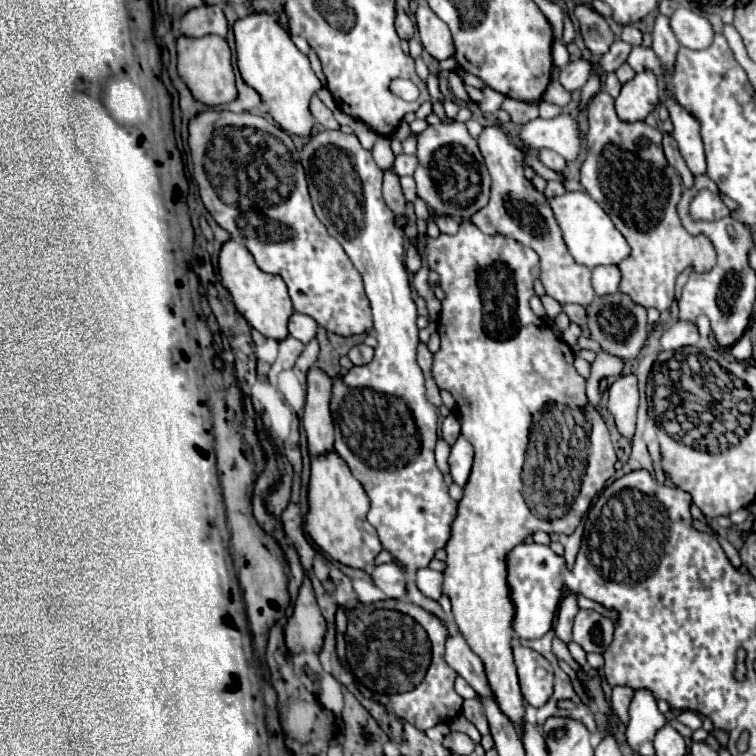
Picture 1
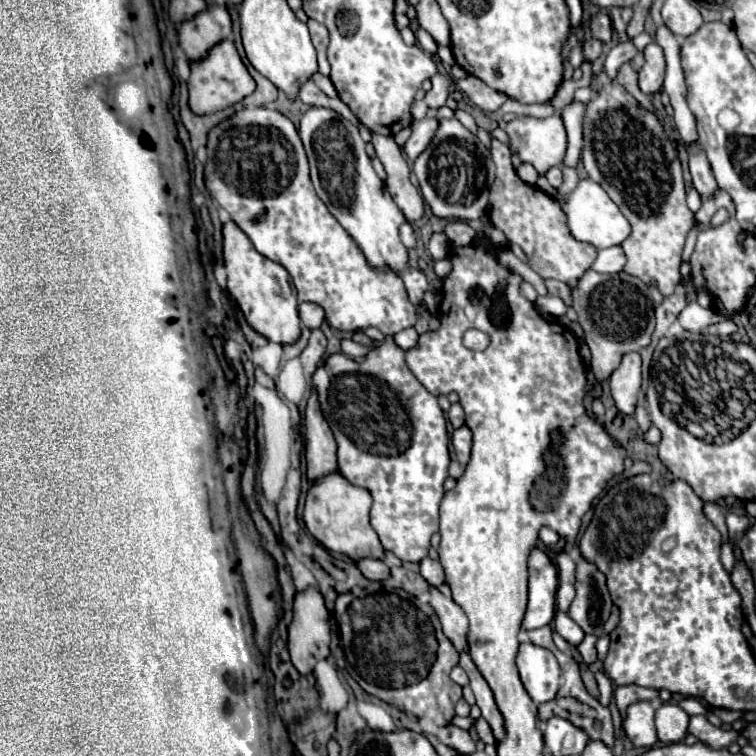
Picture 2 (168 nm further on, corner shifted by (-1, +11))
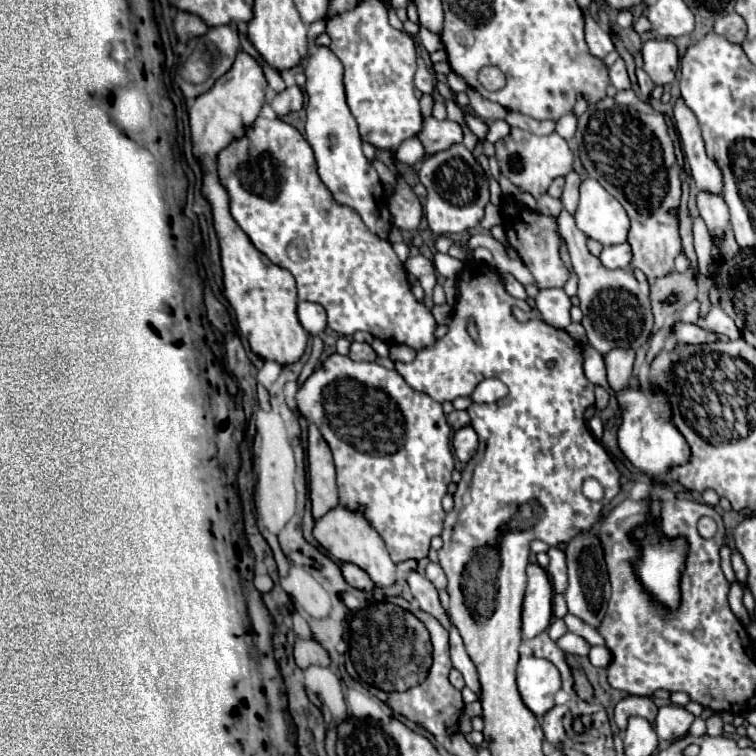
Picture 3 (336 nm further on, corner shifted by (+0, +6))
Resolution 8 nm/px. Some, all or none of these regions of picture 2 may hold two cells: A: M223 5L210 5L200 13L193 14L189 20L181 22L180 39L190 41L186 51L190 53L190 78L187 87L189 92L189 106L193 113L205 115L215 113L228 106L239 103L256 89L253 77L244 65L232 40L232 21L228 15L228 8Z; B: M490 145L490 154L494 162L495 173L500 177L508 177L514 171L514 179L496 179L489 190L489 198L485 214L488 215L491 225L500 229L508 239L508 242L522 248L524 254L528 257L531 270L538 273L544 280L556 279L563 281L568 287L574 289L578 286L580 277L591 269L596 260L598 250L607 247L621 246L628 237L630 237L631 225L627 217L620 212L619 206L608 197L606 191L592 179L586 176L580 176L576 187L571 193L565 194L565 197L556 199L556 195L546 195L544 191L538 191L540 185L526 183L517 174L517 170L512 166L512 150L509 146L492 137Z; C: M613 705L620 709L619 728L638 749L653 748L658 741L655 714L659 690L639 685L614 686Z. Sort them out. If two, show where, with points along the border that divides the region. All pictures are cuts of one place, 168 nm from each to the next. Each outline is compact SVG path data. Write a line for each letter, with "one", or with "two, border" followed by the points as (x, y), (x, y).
A: two, border (231, 38), (218, 40), (198, 59)
B: two, border (558, 199), (568, 231), (577, 240), (582, 243), (589, 243), (597, 250)
C: two, border (655, 701), (636, 700), (626, 709), (622, 719)

